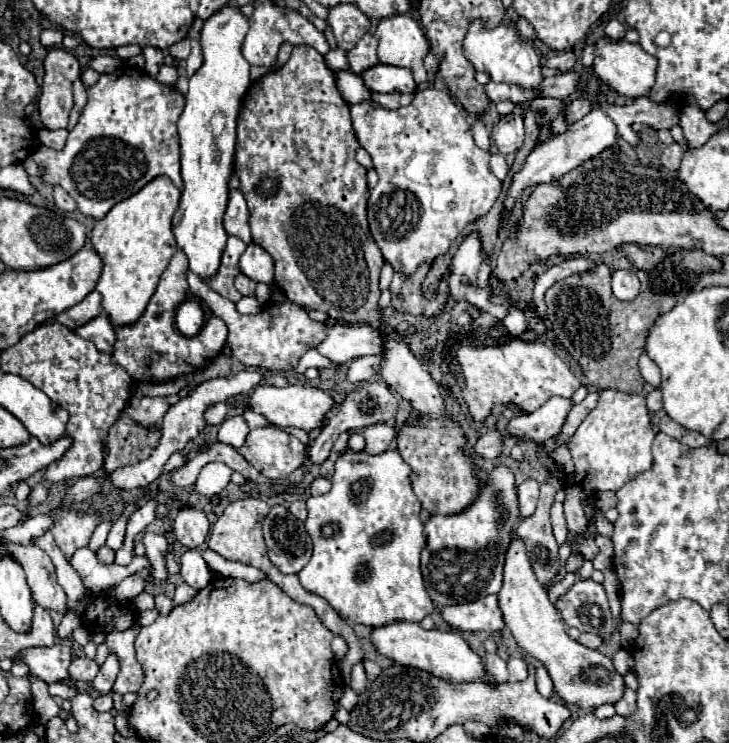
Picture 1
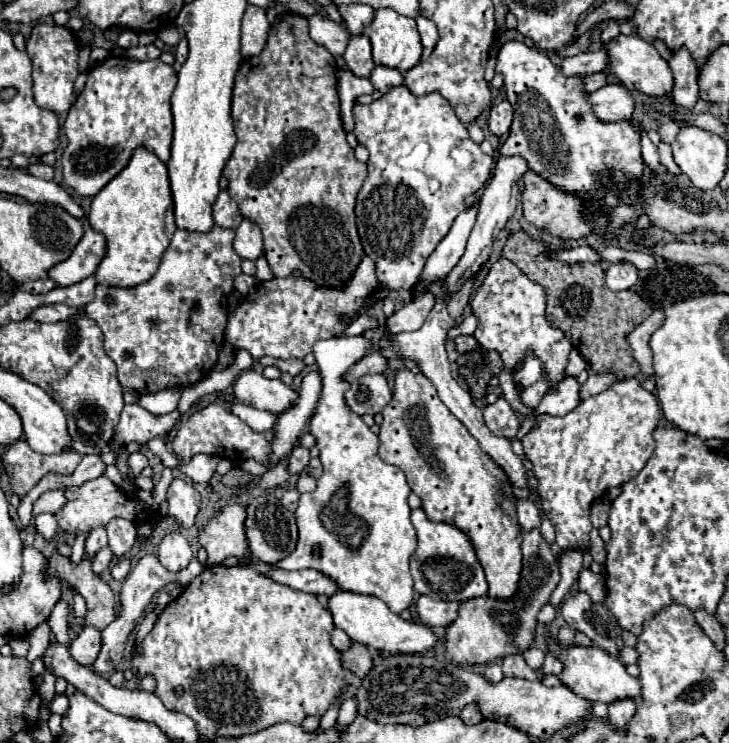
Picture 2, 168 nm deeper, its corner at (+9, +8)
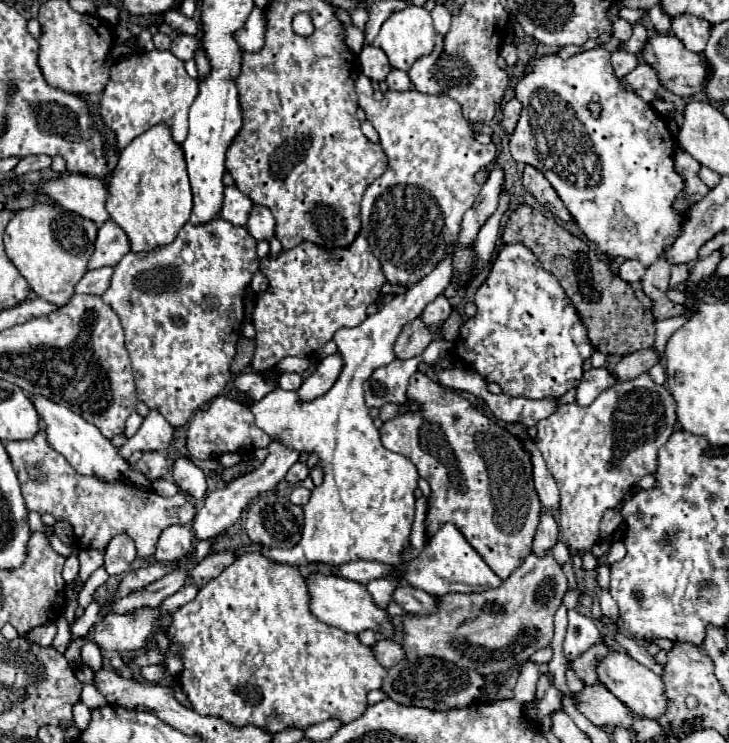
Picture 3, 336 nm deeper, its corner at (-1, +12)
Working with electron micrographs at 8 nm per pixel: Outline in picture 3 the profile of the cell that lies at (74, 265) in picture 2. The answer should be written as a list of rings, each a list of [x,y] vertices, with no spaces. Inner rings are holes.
[[[107,220],[99,228],[99,234],[95,240],[95,252],[87,264],[87,270],[115,266],[127,252],[129,252],[127,234],[115,222]]]

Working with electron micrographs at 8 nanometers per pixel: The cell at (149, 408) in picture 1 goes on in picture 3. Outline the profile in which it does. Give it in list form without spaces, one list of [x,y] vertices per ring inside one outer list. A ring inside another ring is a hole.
[[[133,412],[129,418],[127,418],[127,426],[125,426],[125,436],[131,438],[143,424],[143,416],[139,416],[137,412]]]

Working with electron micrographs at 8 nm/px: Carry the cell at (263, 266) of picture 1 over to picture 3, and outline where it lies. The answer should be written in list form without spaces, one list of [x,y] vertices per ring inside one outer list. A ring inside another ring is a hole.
[[[253,206],[251,218],[247,222],[247,230],[257,242],[271,240],[275,236],[275,220],[273,220],[271,210],[265,206]]]

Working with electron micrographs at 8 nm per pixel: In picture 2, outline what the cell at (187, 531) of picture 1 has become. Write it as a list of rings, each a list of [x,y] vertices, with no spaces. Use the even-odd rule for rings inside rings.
[[[173,478],[167,490],[169,516],[175,518],[183,528],[191,528],[195,524],[195,516],[199,512],[199,492],[185,480]]]

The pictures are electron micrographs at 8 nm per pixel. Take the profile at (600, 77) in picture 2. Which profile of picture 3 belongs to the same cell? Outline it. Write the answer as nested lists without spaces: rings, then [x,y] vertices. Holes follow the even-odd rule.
[[[615,52],[611,56],[611,66],[615,70],[615,76],[623,78],[625,74],[629,74],[637,66],[637,56],[635,54],[627,54],[627,52]]]

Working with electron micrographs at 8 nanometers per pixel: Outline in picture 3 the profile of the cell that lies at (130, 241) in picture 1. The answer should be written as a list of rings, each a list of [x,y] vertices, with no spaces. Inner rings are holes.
[[[165,124],[149,128],[137,136],[119,156],[117,168],[107,178],[107,212],[129,238],[131,252],[151,252],[175,240],[179,230],[189,222],[191,186],[181,146],[173,142]]]

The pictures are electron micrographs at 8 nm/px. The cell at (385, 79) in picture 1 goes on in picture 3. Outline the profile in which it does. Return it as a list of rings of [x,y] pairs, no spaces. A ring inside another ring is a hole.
[[[391,70],[387,74],[385,82],[391,90],[409,90],[411,88],[411,80],[409,80],[407,72],[403,72],[403,70]]]

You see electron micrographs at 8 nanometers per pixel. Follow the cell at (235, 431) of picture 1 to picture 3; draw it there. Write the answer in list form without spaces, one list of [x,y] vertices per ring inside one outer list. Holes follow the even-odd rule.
[[[495,168],[489,174],[489,180],[483,184],[475,204],[463,216],[461,232],[455,244],[451,246],[451,252],[447,252],[447,256],[423,280],[411,286],[405,294],[395,296],[377,314],[367,316],[363,324],[355,328],[341,328],[339,332],[335,332],[333,340],[337,344],[339,354],[343,356],[343,370],[327,394],[319,396],[313,402],[299,402],[297,392],[277,388],[251,406],[255,424],[271,438],[299,452],[317,452],[319,464],[325,468],[325,478],[323,484],[311,492],[309,502],[303,506],[305,526],[301,542],[297,546],[293,546],[291,550],[279,550],[259,544],[247,544],[233,550],[237,556],[247,552],[259,552],[261,556],[269,558],[275,564],[289,564],[289,566],[305,566],[305,564],[333,566],[355,560],[375,560],[387,564],[391,566],[391,572],[387,576],[367,582],[373,600],[381,608],[387,608],[395,588],[399,588],[403,580],[403,570],[399,570],[397,566],[407,562],[403,552],[411,548],[409,536],[415,514],[413,492],[417,488],[419,474],[409,458],[389,452],[381,444],[379,430],[373,426],[373,418],[369,416],[369,408],[365,406],[363,382],[373,374],[373,370],[395,360],[393,342],[397,340],[403,326],[415,320],[423,312],[423,308],[431,300],[435,300],[435,296],[443,294],[455,272],[453,270],[455,250],[461,246],[471,246],[479,228],[495,212],[503,180],[505,174],[501,168]]]

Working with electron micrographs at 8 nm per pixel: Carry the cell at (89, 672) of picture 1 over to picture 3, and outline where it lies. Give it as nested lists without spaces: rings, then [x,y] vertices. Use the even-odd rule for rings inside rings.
[[[185,584],[179,592],[175,592],[173,596],[165,598],[161,602],[159,608],[139,608],[139,610],[133,610],[129,614],[107,614],[101,618],[99,624],[93,626],[93,642],[103,648],[103,650],[139,650],[147,644],[147,640],[153,636],[153,632],[157,628],[167,628],[169,622],[171,622],[171,616],[169,612],[175,612],[177,608],[181,608],[183,604],[191,602],[195,596],[197,596],[197,590],[195,584]]]

